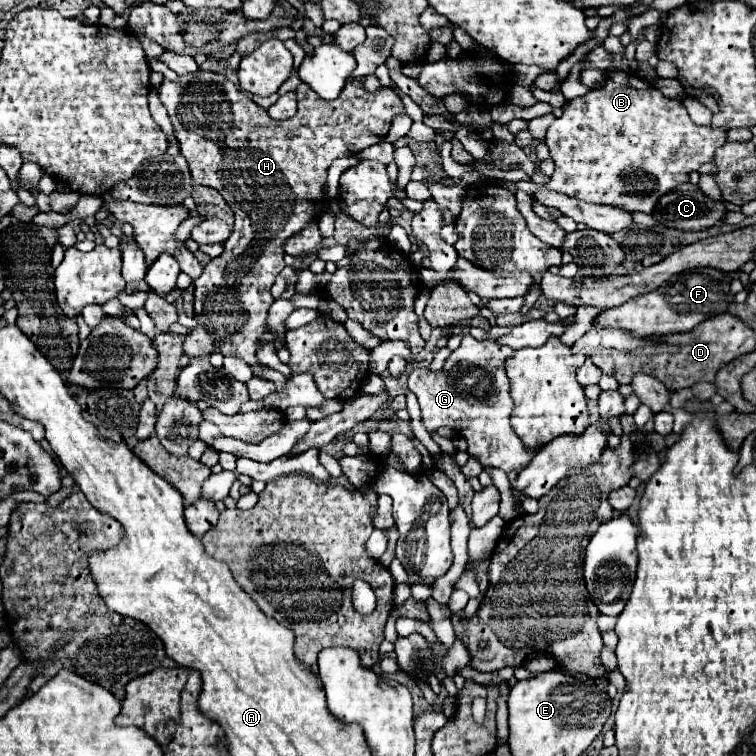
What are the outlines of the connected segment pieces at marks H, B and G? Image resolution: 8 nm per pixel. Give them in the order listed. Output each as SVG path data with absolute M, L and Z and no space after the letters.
M196 71L190 75L182 75L176 81L164 79L160 89L160 101L168 111L168 117L174 127L174 135L180 145L180 153L186 157L190 165L190 173L196 185L208 185L216 189L224 201L234 211L234 233L224 243L224 253L204 267L202 275L194 281L194 311L198 319L198 327L184 341L184 353L188 357L210 355L220 351L222 355L246 355L246 363L252 367L254 375L270 379L276 383L278 391L284 389L286 377L272 369L264 369L256 363L258 339L274 341L274 335L266 333L266 317L268 309L274 303L270 295L270 287L274 285L278 273L286 267L282 243L294 233L302 231L310 221L320 219L324 205L314 199L326 199L326 171L330 163L338 157L350 157L360 153L362 149L380 143L392 125L392 119L404 113L404 105L400 97L392 89L380 89L378 93L368 93L362 87L362 81L348 81L340 91L338 99L326 101L306 85L298 85L298 113L294 119L274 121L266 109L258 107L246 93L238 91L236 85L218 73L212 71Z
M612 69L604 83L600 83L588 95L570 101L564 107L564 115L550 125L546 145L550 149L550 157L556 163L550 181L544 185L530 180L519 181L515 187L529 195L546 188L564 195L572 195L574 199L586 203L614 205L630 213L650 213L662 195L666 195L676 185L688 181L688 173L698 171L704 163L710 163L710 159L714 159L714 151L724 143L726 131L694 125L682 101L664 97L658 89L654 89L636 75Z
M464 335L462 343L466 345L452 351L452 357L442 371L432 373L430 369L414 369L408 377L408 389L418 397L422 409L422 423L428 431L436 431L440 425L454 427L466 439L468 455L478 459L482 467L518 473L528 465L536 451L526 451L510 427L514 405L504 363L514 351L496 341L476 341L470 335Z

